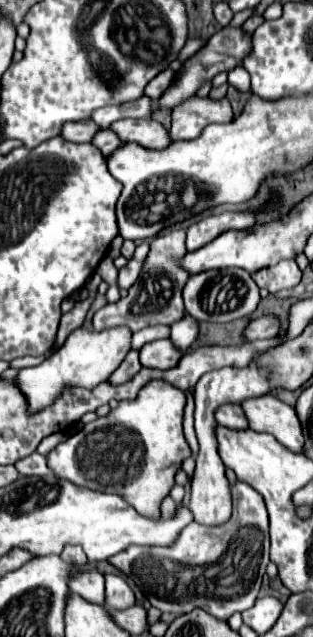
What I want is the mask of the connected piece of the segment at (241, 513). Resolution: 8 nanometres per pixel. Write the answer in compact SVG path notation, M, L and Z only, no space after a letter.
M238 481L232 487L234 511L228 523L220 527L204 527L190 523L168 547L130 545L122 553L108 557L116 569L128 575L146 595L146 599L170 613L190 613L194 607L204 609L216 619L226 621L236 611L254 605L262 577L268 565L268 513L262 495L250 485Z

